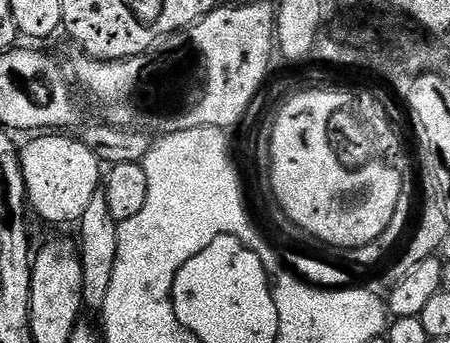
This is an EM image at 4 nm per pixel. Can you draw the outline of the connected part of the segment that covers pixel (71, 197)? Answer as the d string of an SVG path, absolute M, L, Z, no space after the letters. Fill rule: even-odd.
M71 135L32 136L35 138L27 146L24 144L19 154L19 166L25 179L30 212L34 216L36 213L41 220L48 221L51 225L63 225L66 221L78 223L81 215L85 215L93 195L101 189L101 169L99 173L101 158L78 136L67 136Z

